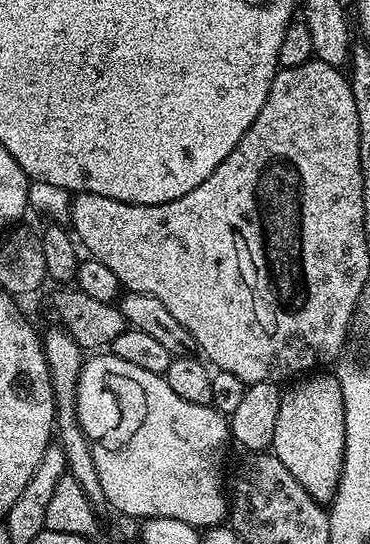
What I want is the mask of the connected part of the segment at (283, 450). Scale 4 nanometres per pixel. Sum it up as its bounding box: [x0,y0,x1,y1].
[270,373,345,504]

